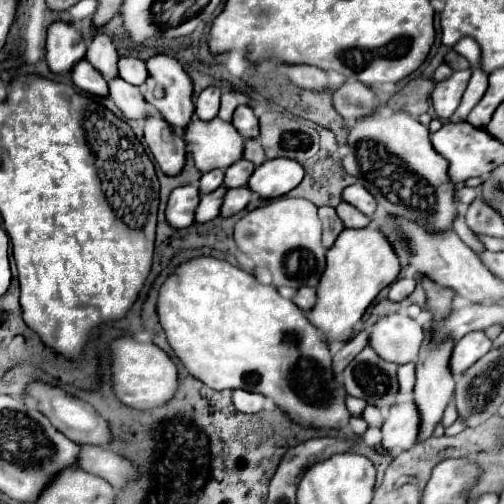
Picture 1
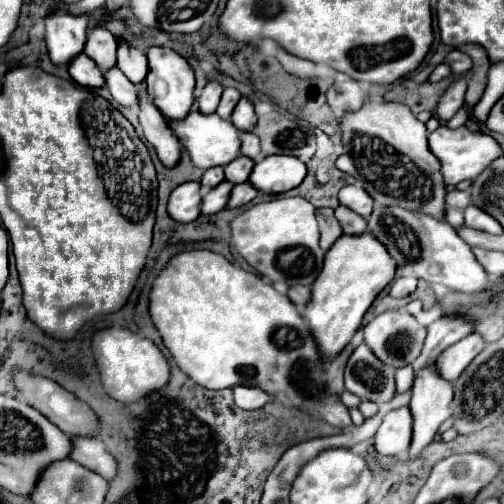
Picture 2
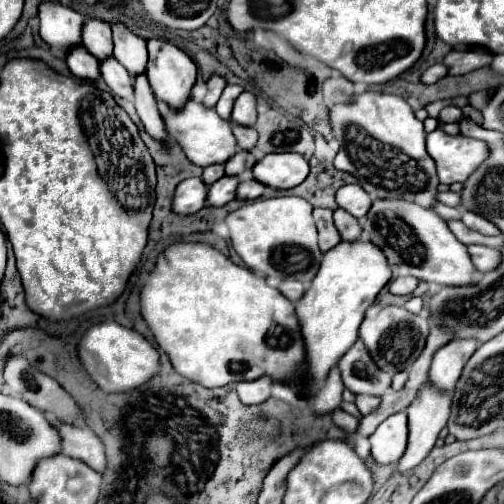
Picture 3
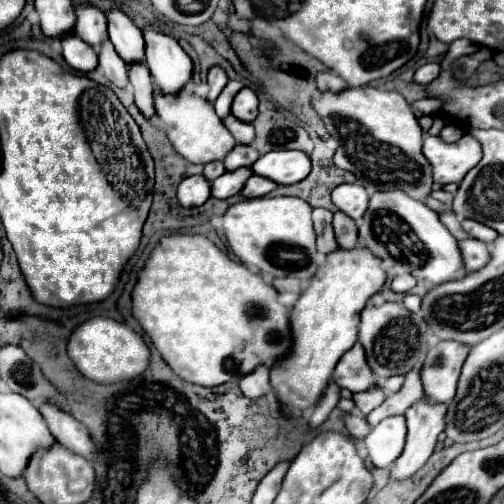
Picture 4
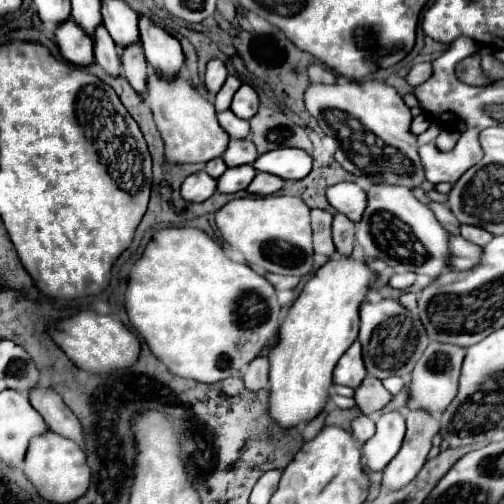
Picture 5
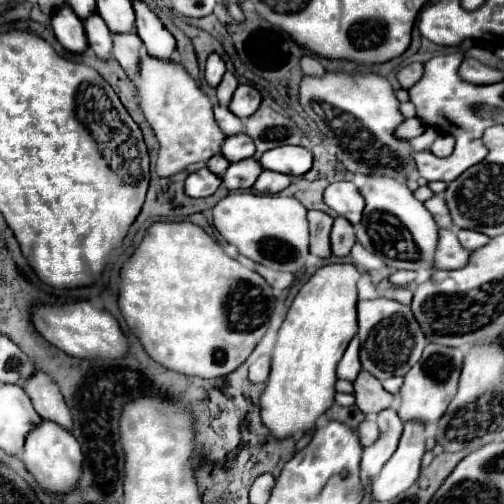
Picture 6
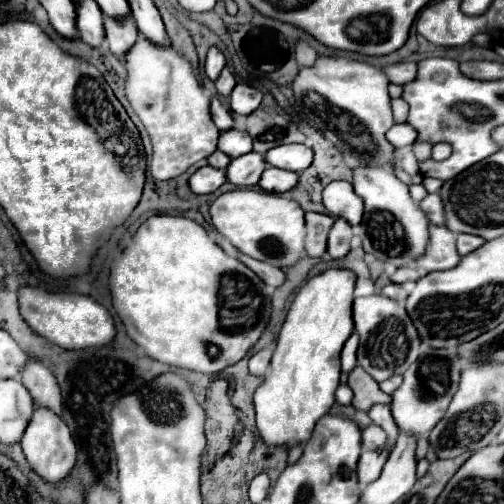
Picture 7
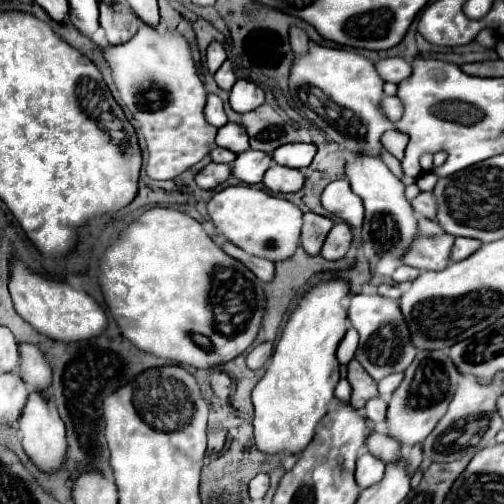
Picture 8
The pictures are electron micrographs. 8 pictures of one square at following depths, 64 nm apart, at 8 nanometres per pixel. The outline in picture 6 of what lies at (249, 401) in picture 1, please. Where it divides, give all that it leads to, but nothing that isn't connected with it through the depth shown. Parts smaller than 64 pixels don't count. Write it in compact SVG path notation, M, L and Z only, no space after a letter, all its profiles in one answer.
M260 356L250 364L248 370L248 380L252 384L264 384L268 380L268 372L270 372L270 358L268 356Z

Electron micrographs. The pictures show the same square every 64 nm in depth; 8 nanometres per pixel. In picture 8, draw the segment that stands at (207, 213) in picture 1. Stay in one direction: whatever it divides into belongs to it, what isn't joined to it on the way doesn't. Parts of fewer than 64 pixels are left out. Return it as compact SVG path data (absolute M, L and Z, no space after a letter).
M246 150L242 152L232 164L232 178L240 180L242 184L260 184L264 172L270 168L272 158L264 152Z

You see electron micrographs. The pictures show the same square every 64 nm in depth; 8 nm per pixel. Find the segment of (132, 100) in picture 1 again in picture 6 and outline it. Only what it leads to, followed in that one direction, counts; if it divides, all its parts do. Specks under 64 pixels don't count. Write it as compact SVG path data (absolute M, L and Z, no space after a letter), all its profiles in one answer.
M94 14L84 22L84 30L88 36L88 44L94 50L94 54L104 60L110 62L112 60L112 34L108 30L108 26L104 24L104 20Z

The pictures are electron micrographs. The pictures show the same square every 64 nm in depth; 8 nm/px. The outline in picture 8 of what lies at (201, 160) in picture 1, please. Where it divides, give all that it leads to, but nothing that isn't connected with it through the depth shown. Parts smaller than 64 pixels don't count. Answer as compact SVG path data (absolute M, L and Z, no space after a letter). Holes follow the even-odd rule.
M142 24L128 44L104 48L104 58L112 68L124 104L134 114L146 136L150 150L146 172L150 178L172 180L208 156L216 144L214 138L218 130L204 118L206 90L196 74L188 42L178 32L162 34L160 30ZM148 90L162 92L162 106L158 110L142 108L142 104L148 104Z

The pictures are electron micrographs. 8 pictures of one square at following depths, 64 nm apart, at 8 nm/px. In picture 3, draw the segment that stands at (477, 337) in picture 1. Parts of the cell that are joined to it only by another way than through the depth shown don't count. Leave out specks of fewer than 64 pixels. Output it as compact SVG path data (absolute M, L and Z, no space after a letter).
M472 338L452 340L446 346L442 346L434 354L430 374L428 374L430 382L452 392L460 378L464 364L470 360L470 356L472 356L472 352L476 352L476 348L478 348L478 340L472 340Z

